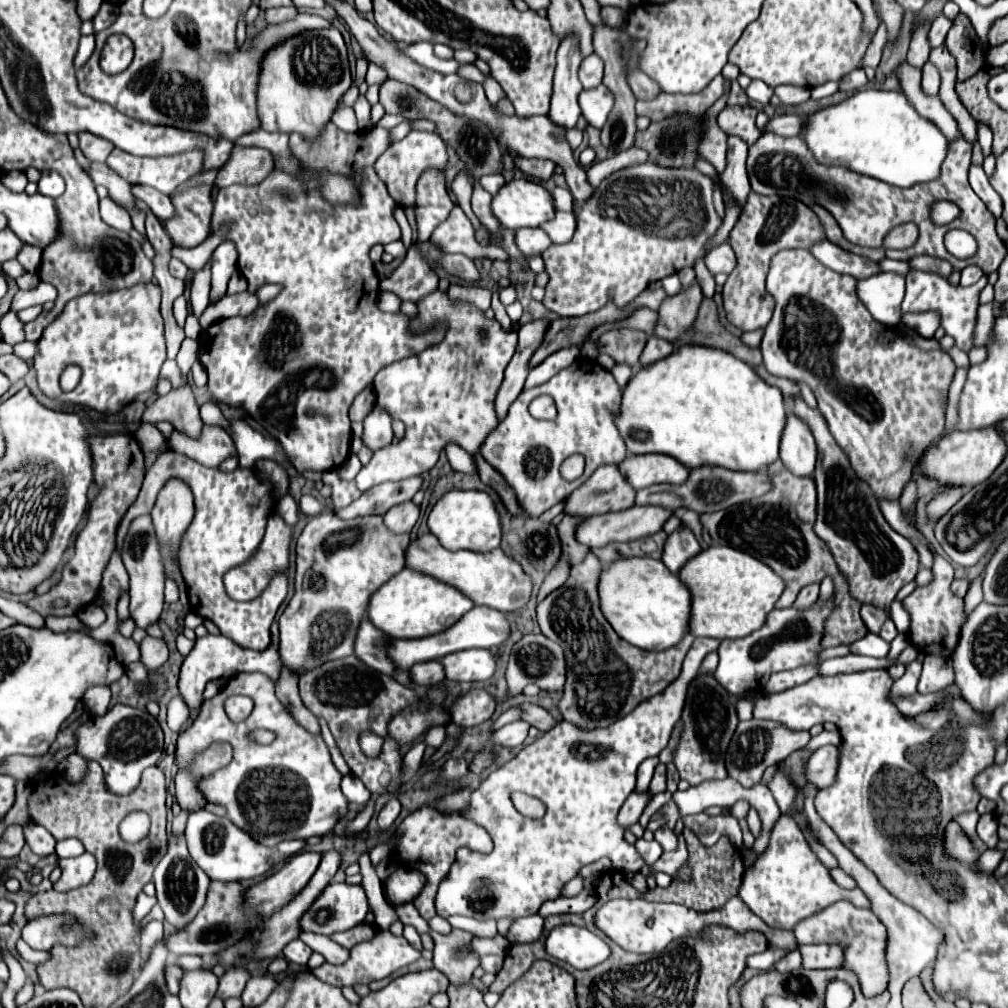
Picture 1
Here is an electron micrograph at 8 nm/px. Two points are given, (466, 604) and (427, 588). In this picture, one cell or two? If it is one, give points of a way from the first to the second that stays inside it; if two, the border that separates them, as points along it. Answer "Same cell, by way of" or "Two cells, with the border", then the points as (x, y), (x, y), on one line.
Same cell, by way of (444, 605)

